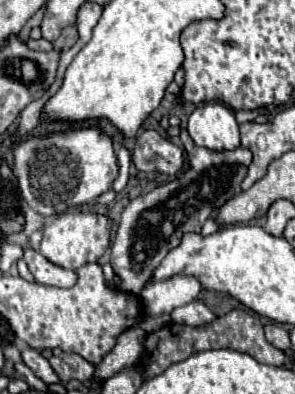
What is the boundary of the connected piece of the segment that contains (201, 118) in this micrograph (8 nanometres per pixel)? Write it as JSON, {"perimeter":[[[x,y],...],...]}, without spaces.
{"perimeter":[[[204,103],[188,119],[188,133],[198,147],[230,151],[240,145],[240,131],[234,113],[222,103]]]}

